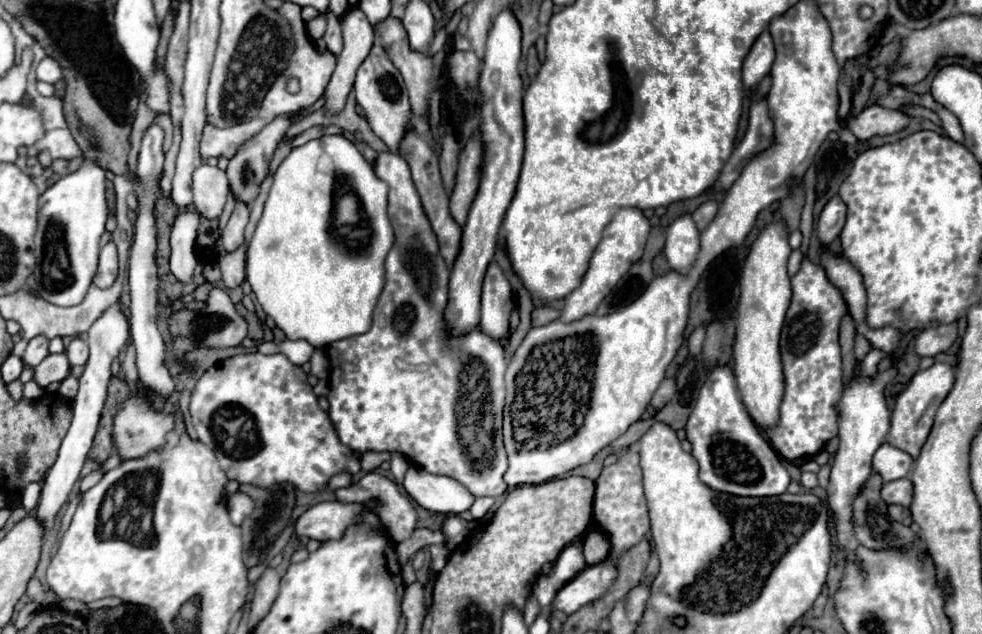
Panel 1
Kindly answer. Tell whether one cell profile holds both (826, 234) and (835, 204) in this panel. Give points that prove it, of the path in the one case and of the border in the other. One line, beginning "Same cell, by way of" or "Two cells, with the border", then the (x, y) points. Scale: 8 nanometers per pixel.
Same cell, by way of (823, 220)

